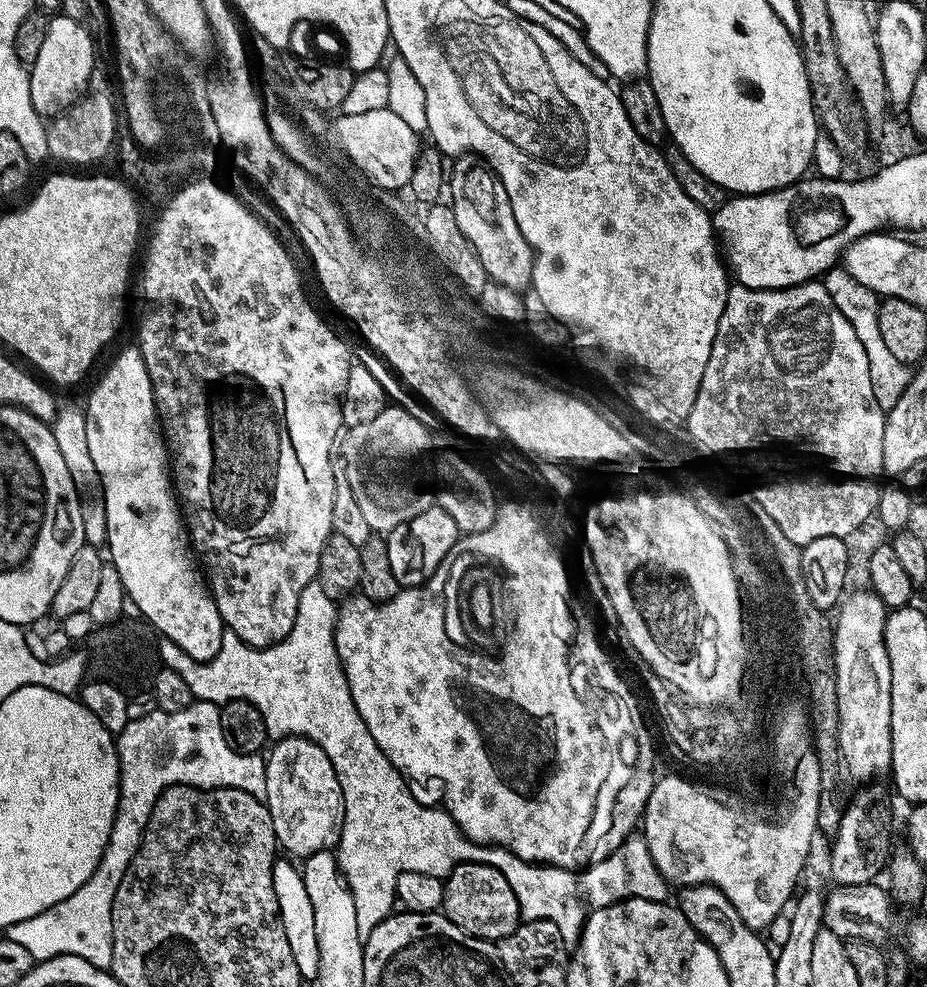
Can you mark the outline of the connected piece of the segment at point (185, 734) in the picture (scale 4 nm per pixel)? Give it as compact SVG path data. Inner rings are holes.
M196 700L182 711L151 711L140 718L131 717L124 730L117 733L115 741L116 752L119 754L120 797L110 838L106 842L106 850L94 874L90 874L90 878L86 878L86 882L82 882L82 886L78 886L78 890L74 890L70 898L50 906L50 910L42 910L42 914L34 914L34 918L14 922L14 926L6 929L7 939L18 942L25 950L30 950L33 957L49 960L55 956L77 956L90 962L95 968L111 969L114 894L118 894L118 882L122 882L122 874L126 874L126 866L130 866L142 842L148 819L154 810L154 802L158 802L161 792L165 792L175 784L185 784L195 788L237 788L246 790L246 794L254 794L254 798L266 801L265 757L260 754L244 756L228 745L222 734L220 709L217 705L211 704L208 700Z

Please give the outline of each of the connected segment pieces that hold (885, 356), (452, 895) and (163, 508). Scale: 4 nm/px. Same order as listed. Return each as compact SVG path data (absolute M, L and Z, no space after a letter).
M843 270L825 272L822 283L834 306L838 306L846 322L854 326L854 334L858 334L866 350L866 358L870 362L870 386L874 386L874 398L878 398L878 406L882 409L893 408L908 385L910 368L909 365L898 362L898 358L894 358L894 354L886 350L886 342L882 342L882 334L878 334L878 318L874 315L874 294L866 286L862 286L862 282L854 282L854 278L850 278L850 274Z
M492 862L458 865L444 880L442 905L443 915L454 922L454 926L458 926L468 936L489 942L514 934L516 927L522 923L520 898L510 886L507 875L494 865Z
M139 347L124 348L113 358L112 365L88 396L84 417L90 458L94 458L98 478L104 487L108 531L106 552L108 548L110 562L118 570L118 578L122 578L125 597L131 607L133 604L161 632L159 635L163 639L177 644L190 658L201 662L212 660L222 646L222 634L226 631L224 619L218 614L218 606L190 547L188 530L170 475L170 453L160 431L160 421L156 419L152 379Z

